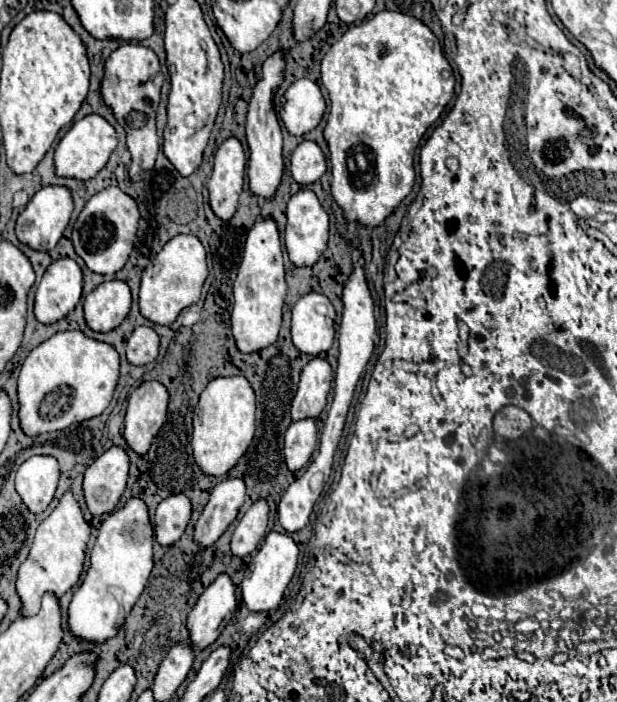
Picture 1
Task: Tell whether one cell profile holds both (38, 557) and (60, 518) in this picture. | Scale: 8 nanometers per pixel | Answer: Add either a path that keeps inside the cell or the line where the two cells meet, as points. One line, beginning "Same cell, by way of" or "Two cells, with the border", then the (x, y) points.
Same cell, by way of (57, 542)

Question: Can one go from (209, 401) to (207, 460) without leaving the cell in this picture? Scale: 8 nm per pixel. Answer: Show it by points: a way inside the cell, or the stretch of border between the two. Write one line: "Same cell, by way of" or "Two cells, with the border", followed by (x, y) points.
Same cell, by way of (211, 457)

